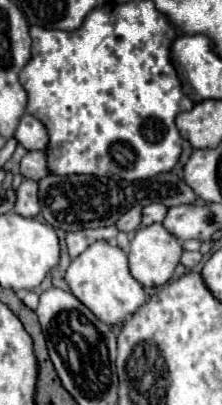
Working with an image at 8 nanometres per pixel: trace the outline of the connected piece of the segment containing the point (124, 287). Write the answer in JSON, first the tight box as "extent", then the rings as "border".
{"extent":[65,241,145,325],"border":[[[95,241],[79,257],[75,257],[67,267],[65,281],[71,293],[107,325],[121,323],[145,303],[143,285],[137,283],[129,273],[127,253],[109,241]]]}

